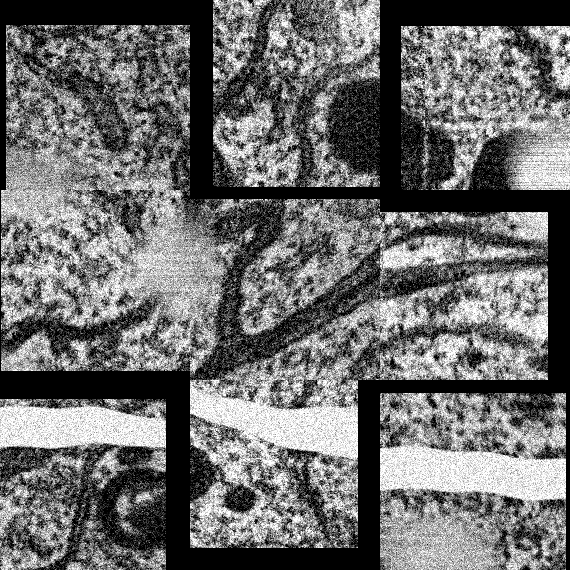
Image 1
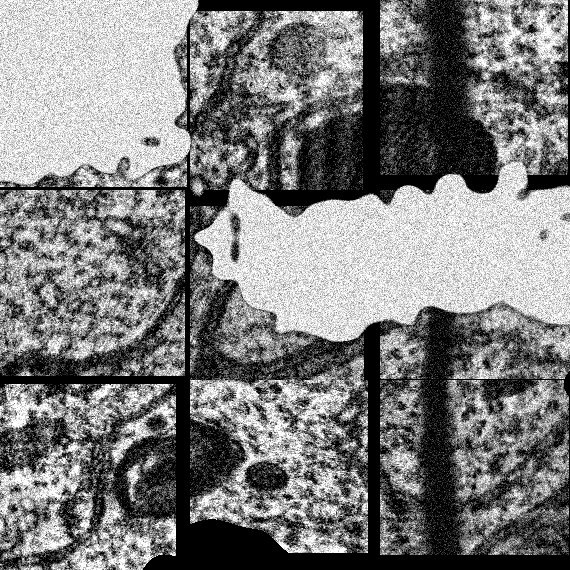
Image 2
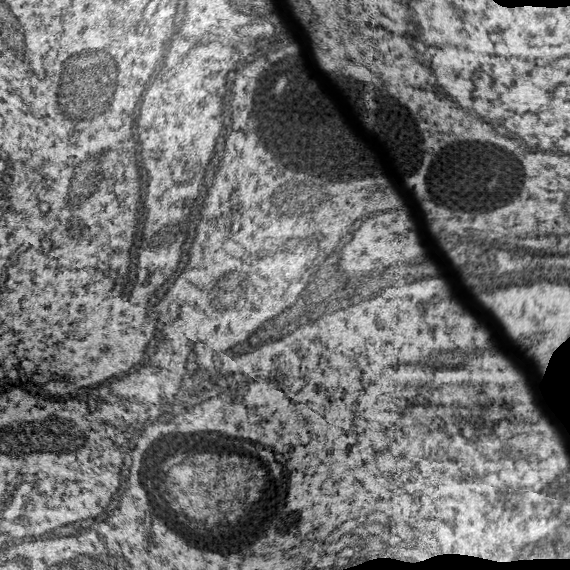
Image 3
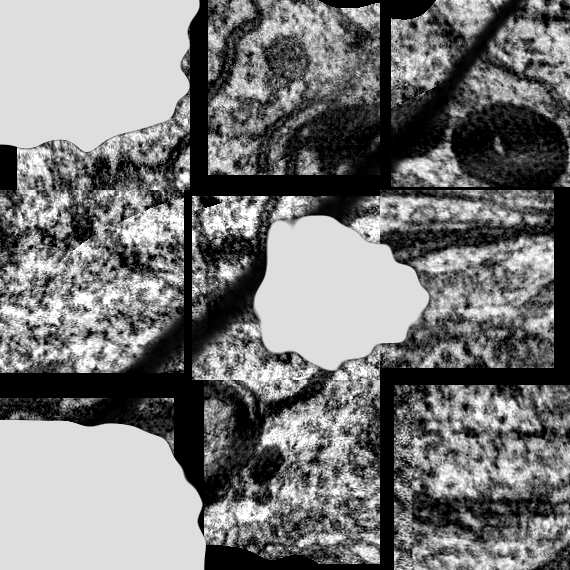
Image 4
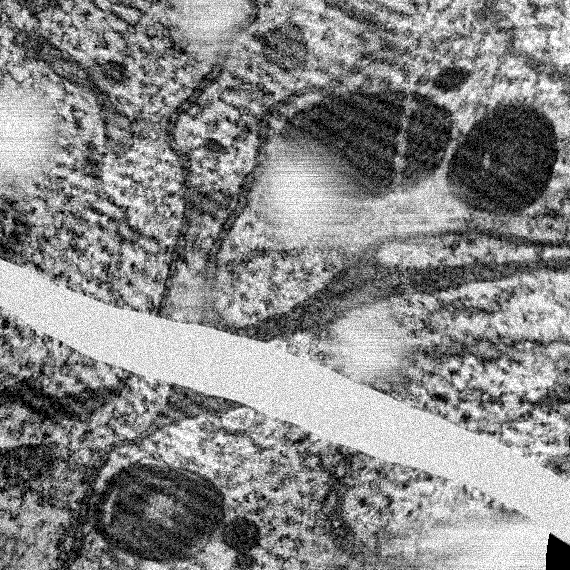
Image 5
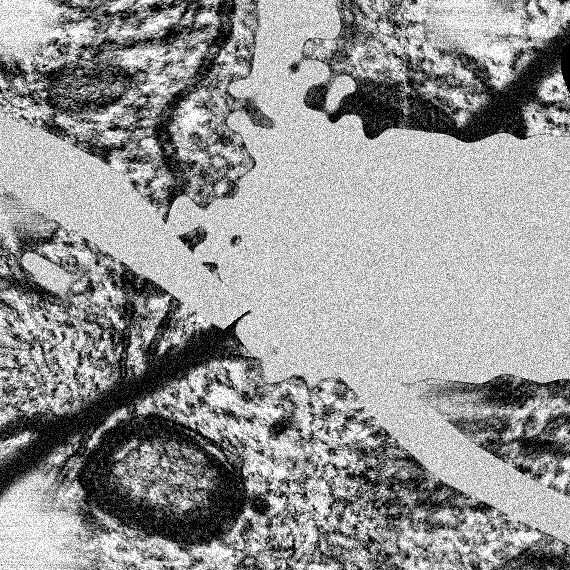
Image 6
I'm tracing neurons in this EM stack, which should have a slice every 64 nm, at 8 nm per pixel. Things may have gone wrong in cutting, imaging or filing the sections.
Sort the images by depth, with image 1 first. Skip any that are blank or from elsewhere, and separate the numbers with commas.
1, 2, 5, 4, 6, 3

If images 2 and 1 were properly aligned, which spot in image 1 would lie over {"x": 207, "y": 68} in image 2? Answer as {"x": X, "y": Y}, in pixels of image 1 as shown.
{"x": 234, "y": 34}

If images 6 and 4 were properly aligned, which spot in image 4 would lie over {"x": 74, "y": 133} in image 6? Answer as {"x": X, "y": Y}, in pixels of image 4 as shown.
{"x": 117, "y": 165}

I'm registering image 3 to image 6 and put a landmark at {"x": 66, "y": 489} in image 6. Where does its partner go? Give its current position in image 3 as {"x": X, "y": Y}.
{"x": 133, "y": 497}

